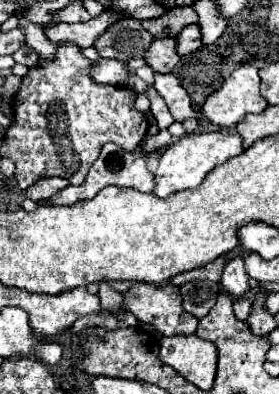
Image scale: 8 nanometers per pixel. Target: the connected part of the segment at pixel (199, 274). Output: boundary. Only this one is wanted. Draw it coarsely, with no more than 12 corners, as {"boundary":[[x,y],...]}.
{"boundary":[[227,259],[207,263],[171,277],[169,283],[181,287],[193,279],[219,281]]}

